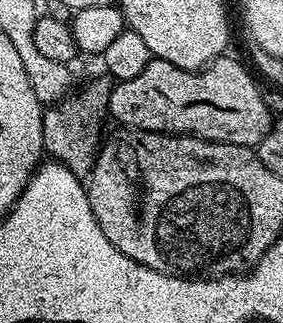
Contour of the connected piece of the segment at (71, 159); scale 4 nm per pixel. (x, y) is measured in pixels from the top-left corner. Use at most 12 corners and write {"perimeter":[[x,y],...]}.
{"perimeter":[[109,82],[44,109],[45,154],[87,178],[102,144]]}

